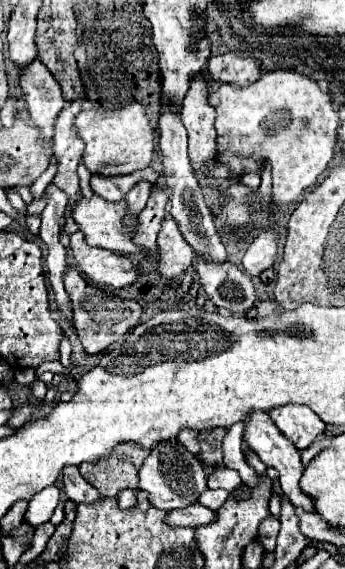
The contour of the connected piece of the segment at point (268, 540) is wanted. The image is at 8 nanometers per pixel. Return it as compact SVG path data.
M269 514L269 516L259 524L259 542L261 542L269 552L275 550L275 536L277 536L277 532L279 532L279 520Z

